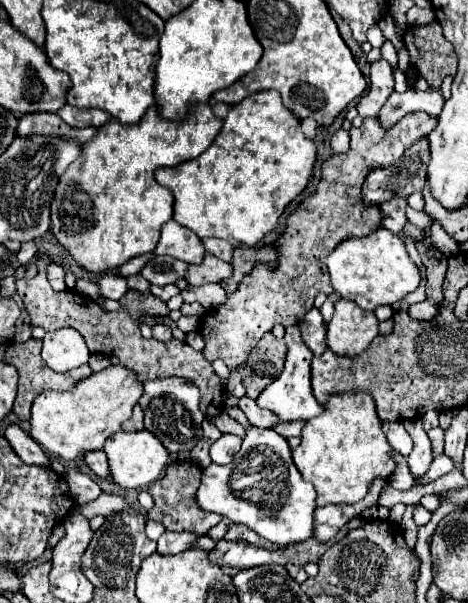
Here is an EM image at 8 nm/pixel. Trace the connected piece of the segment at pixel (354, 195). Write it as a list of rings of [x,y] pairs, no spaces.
[[[409,113],[405,115],[397,125],[393,125],[389,131],[383,131],[379,121],[375,117],[363,119],[363,125],[359,129],[351,129],[351,149],[347,153],[341,155],[333,155],[323,163],[323,177],[317,185],[317,191],[305,199],[297,211],[287,219],[287,227],[283,231],[283,235],[279,237],[279,265],[277,269],[269,269],[265,265],[259,265],[257,269],[253,269],[253,273],[245,275],[245,279],[241,281],[239,289],[231,295],[227,295],[227,303],[223,307],[219,307],[217,311],[211,313],[211,317],[203,317],[201,321],[201,335],[205,341],[205,357],[209,361],[213,359],[221,359],[229,369],[237,369],[251,353],[251,349],[257,345],[257,341],[263,337],[263,333],[271,331],[273,325],[297,325],[303,315],[313,307],[313,299],[317,297],[317,293],[325,293],[331,295],[333,287],[329,283],[329,273],[327,273],[327,265],[323,263],[323,257],[327,257],[341,241],[345,239],[353,239],[353,237],[365,237],[369,235],[373,229],[379,227],[381,223],[381,213],[377,207],[365,207],[361,201],[361,185],[365,181],[365,177],[379,167],[387,167],[393,161],[397,161],[403,151],[407,147],[411,147],[417,139],[427,137],[437,125],[437,119],[429,117],[427,113]]]

